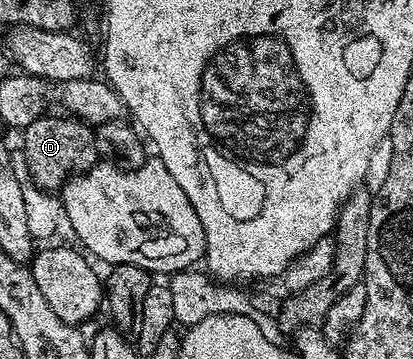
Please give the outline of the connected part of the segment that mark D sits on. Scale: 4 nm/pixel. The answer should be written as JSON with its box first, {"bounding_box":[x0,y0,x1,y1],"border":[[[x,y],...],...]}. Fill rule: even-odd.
{"bounding_box":[20,115,100,191],"border":[[[53,115],[38,117],[21,134],[22,146],[20,146],[20,152],[25,157],[25,172],[30,172],[31,179],[39,185],[38,189],[42,191],[61,190],[68,180],[68,175],[81,175],[91,165],[97,165],[100,161],[100,154],[96,147],[96,139],[94,138],[94,129],[76,117],[69,115],[58,116],[62,117],[53,117]]]}

